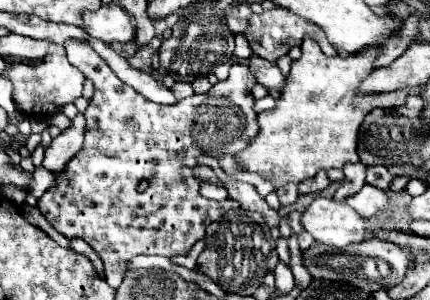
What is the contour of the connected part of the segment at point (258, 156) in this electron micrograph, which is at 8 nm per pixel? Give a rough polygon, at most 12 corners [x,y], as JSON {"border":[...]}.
{"border":[[306,38],[276,108],[236,162],[274,182],[360,162],[358,94],[382,48],[326,56]]}

